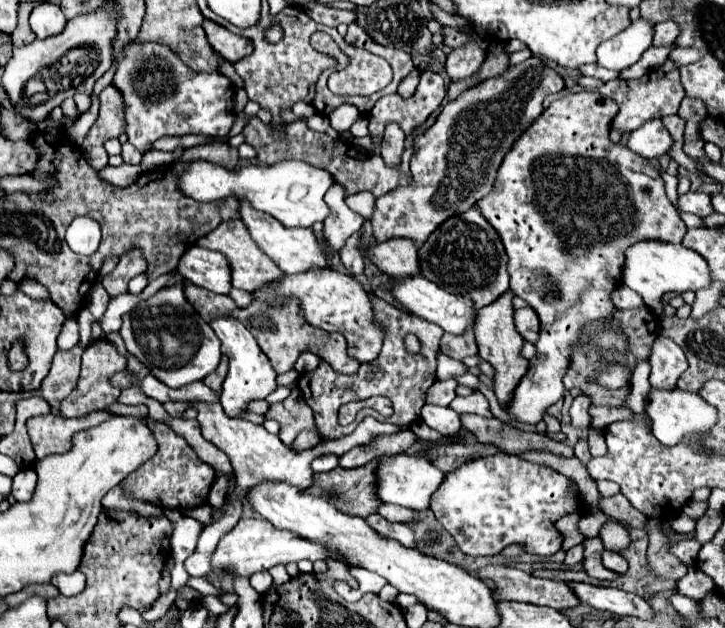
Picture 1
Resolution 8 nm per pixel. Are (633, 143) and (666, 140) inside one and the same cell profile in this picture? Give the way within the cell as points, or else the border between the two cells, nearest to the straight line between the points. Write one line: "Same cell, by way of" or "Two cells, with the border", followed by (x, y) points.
Same cell, by way of (651, 146)

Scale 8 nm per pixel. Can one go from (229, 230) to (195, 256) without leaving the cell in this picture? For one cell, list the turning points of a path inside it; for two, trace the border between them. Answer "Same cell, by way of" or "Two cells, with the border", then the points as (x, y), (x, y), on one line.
Two cells, with the border (196, 244), (204, 249), (211, 249), (224, 254), (225, 260), (228, 260), (229, 263), (229, 270), (231, 270), (232, 289)

